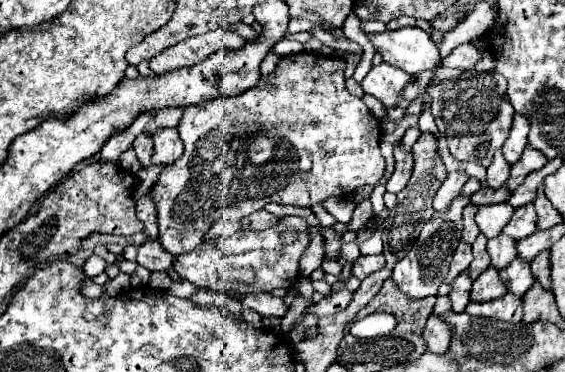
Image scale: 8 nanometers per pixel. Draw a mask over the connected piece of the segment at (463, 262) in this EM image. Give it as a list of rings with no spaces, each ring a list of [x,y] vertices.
[[[459,243],[459,247],[455,249],[455,253],[453,253],[453,261],[451,261],[451,265],[449,265],[449,273],[447,273],[447,277],[445,277],[445,281],[443,283],[447,283],[447,285],[451,285],[453,283],[453,279],[459,275],[459,273],[463,273],[467,267],[469,267],[469,263],[473,261],[473,255],[471,255],[471,245],[467,245],[467,243]]]

